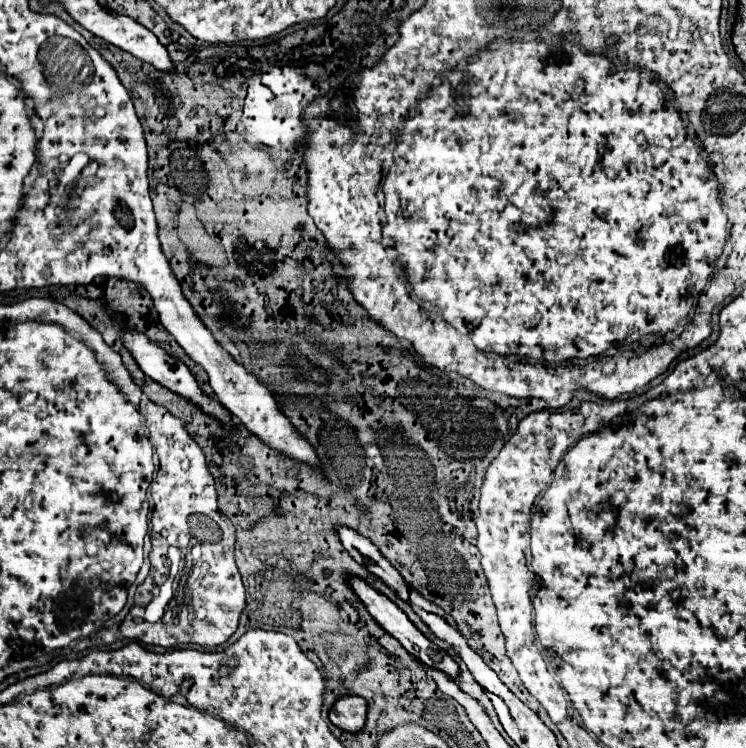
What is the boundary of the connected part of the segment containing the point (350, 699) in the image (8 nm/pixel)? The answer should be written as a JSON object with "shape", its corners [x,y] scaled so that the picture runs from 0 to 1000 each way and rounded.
{"shape":[[[454,930],[441,949],[441,963],[465,979],[481,979],[492,957],[492,939],[481,930]]]}

